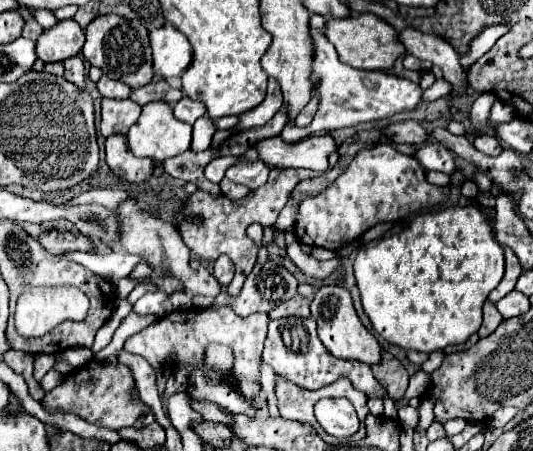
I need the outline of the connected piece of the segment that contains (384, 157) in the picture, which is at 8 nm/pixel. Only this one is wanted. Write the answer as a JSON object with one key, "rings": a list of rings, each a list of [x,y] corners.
{"rings":[[[373,145],[361,149],[353,157],[351,165],[327,189],[299,201],[295,235],[299,243],[337,251],[355,241],[373,225],[397,221],[397,217],[443,203],[447,195],[449,187],[427,183],[423,177],[423,167],[415,157],[401,155],[391,145]]]}

